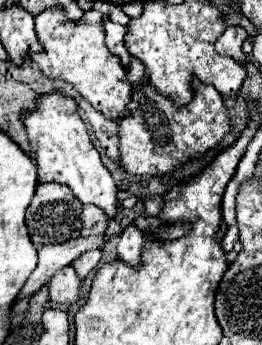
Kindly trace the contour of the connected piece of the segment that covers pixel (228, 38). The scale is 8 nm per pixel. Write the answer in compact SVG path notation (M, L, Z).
M228 27L224 31L224 35L216 41L216 51L220 55L228 55L234 61L244 61L244 53L242 53L242 43L246 41L246 31L242 27Z

